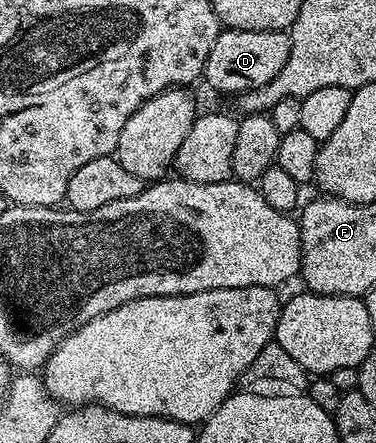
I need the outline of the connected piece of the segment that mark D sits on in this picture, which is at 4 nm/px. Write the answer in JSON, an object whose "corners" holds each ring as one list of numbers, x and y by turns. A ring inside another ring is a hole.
{"corners":[[236,28,220,31,217,42,213,42,213,50,209,50,205,81,207,80,209,87,216,88,219,92,238,94,257,90,273,82,273,78,281,74,281,66,287,64,290,49,291,37,286,31,245,30,242,32]]}

